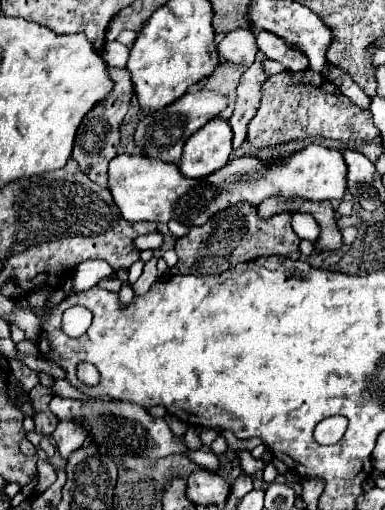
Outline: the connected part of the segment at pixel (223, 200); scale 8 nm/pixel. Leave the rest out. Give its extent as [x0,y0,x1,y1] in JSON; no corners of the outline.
[108,144,346,226]

